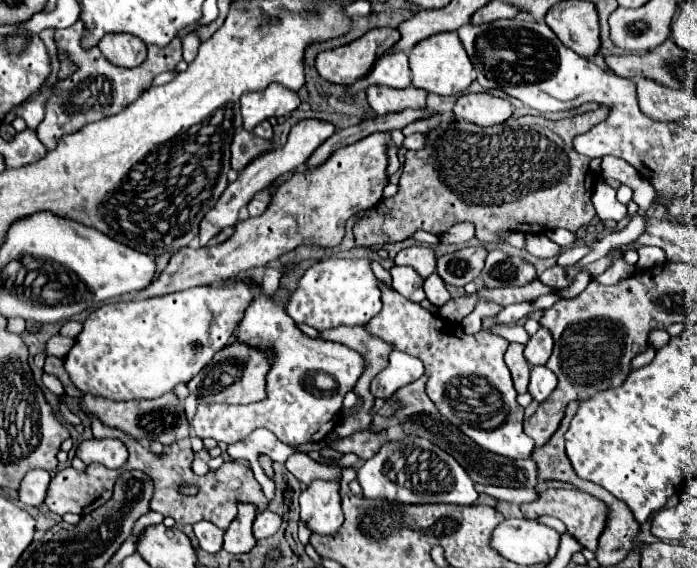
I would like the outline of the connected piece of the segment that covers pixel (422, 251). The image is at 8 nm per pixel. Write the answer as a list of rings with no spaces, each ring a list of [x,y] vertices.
[[[420,245],[406,247],[406,249],[398,251],[394,263],[396,265],[408,265],[408,267],[416,269],[420,277],[428,277],[428,275],[432,275],[436,271],[434,251],[430,247],[420,247]]]

